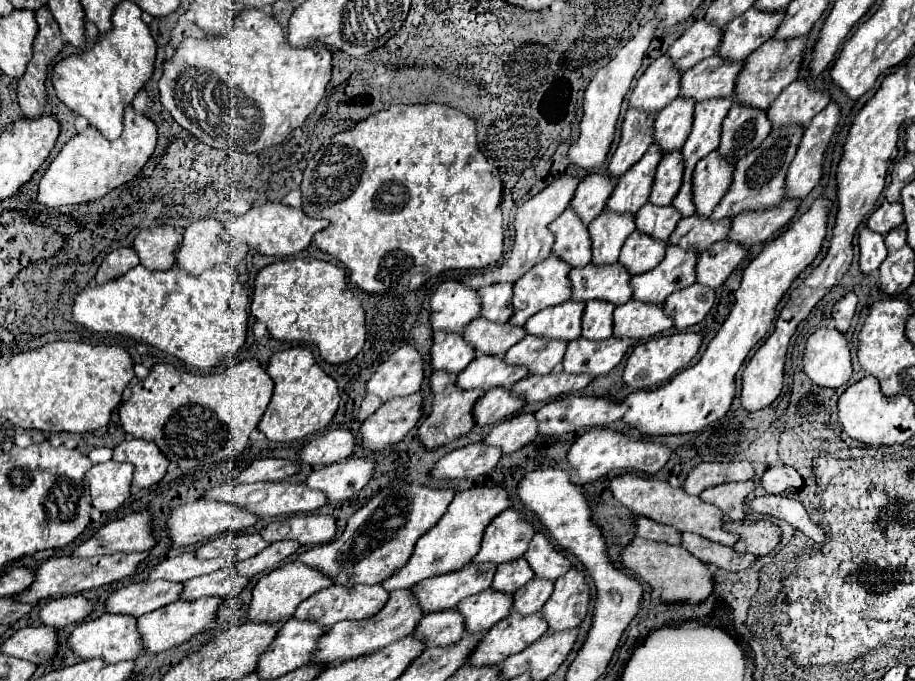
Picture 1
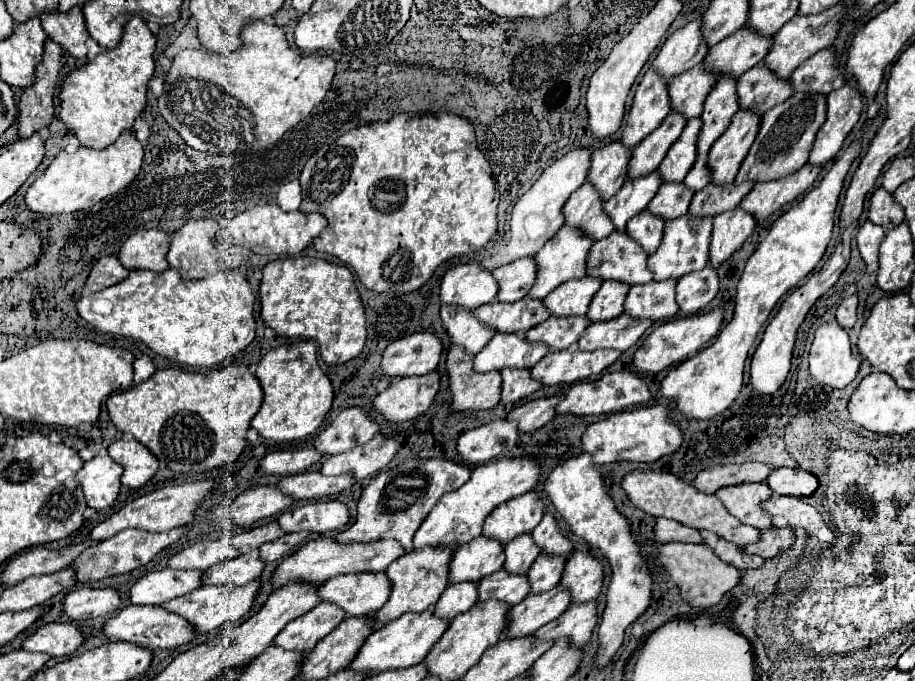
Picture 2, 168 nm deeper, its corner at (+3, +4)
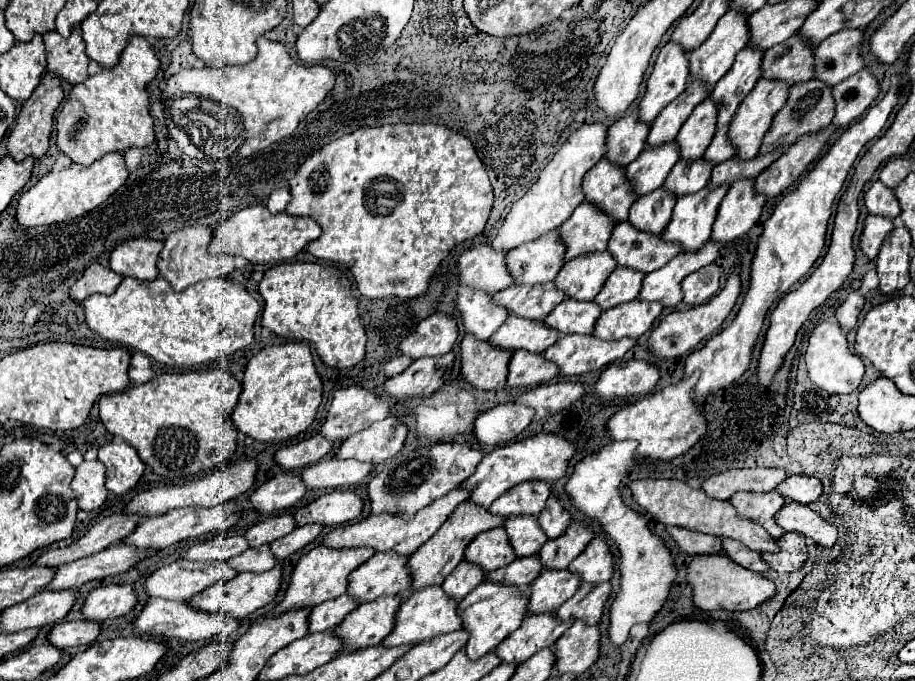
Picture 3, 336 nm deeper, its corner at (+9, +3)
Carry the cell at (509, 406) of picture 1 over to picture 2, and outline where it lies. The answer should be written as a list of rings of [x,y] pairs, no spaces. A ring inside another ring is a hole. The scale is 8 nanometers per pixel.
[[[506,368],[502,370],[502,380],[502,404],[514,404],[542,386],[542,382],[532,378],[530,368]]]

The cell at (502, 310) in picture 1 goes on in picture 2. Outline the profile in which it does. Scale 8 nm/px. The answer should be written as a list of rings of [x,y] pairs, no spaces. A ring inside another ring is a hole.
[[[518,258],[506,266],[500,266],[494,270],[494,276],[498,278],[498,300],[500,302],[516,302],[518,298],[526,296],[530,286],[536,280],[538,266],[534,264],[536,258]]]

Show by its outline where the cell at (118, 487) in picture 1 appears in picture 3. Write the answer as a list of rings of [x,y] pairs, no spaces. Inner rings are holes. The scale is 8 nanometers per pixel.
[[[96,459],[96,461],[84,461],[80,467],[76,467],[76,475],[72,479],[72,491],[76,493],[78,507],[84,511],[98,509],[106,497],[106,467]]]

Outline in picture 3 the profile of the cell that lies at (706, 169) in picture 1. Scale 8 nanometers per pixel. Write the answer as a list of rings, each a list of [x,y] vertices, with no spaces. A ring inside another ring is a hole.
[[[760,79],[760,81],[754,85],[754,89],[750,91],[750,95],[740,103],[736,115],[732,117],[730,131],[728,131],[728,139],[730,139],[732,147],[736,149],[736,155],[740,155],[740,159],[752,159],[752,157],[758,153],[758,147],[760,147],[760,143],[762,143],[764,133],[768,131],[768,127],[770,127],[770,123],[772,123],[774,113],[780,111],[780,109],[784,107],[784,103],[786,103],[788,89],[790,89],[788,83]]]

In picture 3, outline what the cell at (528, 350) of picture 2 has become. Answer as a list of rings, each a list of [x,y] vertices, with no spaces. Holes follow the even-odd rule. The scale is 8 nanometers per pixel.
[[[508,317],[504,325],[488,339],[492,347],[500,347],[506,351],[530,351],[544,353],[550,345],[558,341],[558,333],[548,329],[542,321],[530,321],[522,317]]]

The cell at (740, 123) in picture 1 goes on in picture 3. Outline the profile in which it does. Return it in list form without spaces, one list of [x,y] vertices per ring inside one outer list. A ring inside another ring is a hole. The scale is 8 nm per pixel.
[[[796,35],[784,43],[770,47],[760,63],[762,79],[780,79],[798,85],[812,79],[812,47],[802,43]]]

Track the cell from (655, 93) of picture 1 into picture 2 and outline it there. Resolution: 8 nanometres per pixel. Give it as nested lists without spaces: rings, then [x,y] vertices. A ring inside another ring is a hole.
[[[696,18],[668,36],[652,68],[656,68],[662,78],[670,80],[696,66],[708,52],[706,38],[702,36],[702,18]]]

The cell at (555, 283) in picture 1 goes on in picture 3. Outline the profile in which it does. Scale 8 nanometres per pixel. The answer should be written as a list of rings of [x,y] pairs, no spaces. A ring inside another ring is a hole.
[[[580,203],[564,225],[556,229],[558,241],[564,245],[564,263],[598,251],[606,251],[610,231],[616,223],[602,215],[594,205]]]

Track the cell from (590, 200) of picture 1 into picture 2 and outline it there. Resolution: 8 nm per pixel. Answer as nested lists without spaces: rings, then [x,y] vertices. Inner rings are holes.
[[[614,140],[594,150],[588,180],[596,186],[596,190],[600,190],[604,200],[612,198],[616,190],[626,182],[630,158],[632,150],[626,148],[622,140]]]

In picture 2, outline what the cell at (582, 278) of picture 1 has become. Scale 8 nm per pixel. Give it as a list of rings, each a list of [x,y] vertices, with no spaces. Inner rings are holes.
[[[614,230],[614,234],[592,246],[586,274],[596,274],[602,280],[620,280],[630,286],[646,284],[654,278],[646,260],[648,254],[626,234],[626,230]]]

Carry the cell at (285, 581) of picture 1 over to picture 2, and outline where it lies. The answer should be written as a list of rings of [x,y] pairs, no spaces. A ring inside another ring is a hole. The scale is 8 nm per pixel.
[[[334,534],[328,538],[316,538],[306,542],[294,554],[290,554],[274,572],[274,588],[284,586],[288,580],[312,580],[312,582],[326,582],[338,574],[348,572],[380,572],[386,570],[396,558],[404,556],[406,550],[396,540],[382,540],[382,542],[338,542]]]

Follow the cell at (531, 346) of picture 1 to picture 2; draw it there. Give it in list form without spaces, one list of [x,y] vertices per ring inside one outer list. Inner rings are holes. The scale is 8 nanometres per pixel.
[[[550,316],[546,322],[526,332],[526,338],[534,342],[544,342],[550,346],[552,352],[558,352],[570,348],[572,344],[576,346],[588,326],[590,320],[586,316]]]

